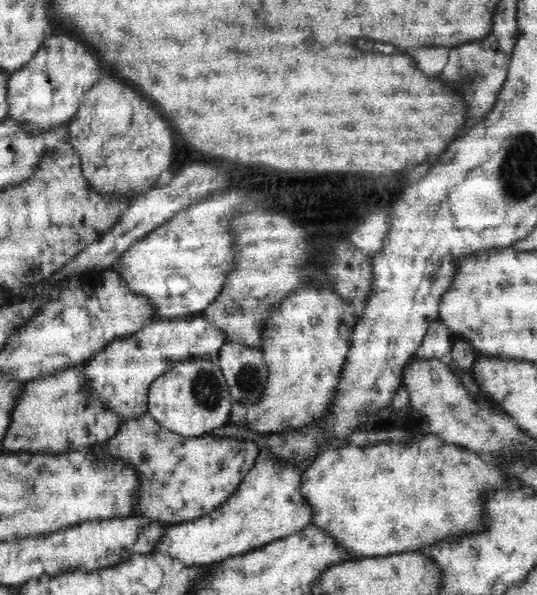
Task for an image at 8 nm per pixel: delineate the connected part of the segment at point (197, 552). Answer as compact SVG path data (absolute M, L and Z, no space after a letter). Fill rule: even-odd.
M272 452L260 453L256 457L253 467L248 471L248 475L243 479L234 492L220 507L203 515L203 517L172 525L164 531L164 537L158 541L156 551L170 555L186 565L210 565L219 563L249 551L254 548L265 546L271 541L292 535L301 529L311 525L313 521L312 508L308 501L304 500L301 492L301 480L303 469L294 463L281 463Z

